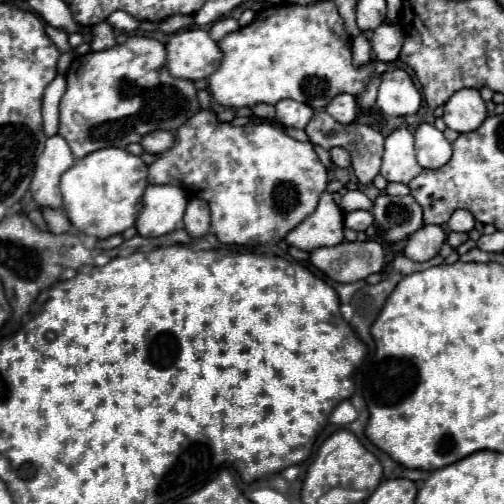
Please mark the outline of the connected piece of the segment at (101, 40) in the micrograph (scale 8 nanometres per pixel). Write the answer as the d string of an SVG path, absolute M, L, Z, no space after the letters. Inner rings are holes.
M100 22L96 26L92 26L92 50L104 50L104 48L112 48L116 44L116 36L114 30L108 22Z

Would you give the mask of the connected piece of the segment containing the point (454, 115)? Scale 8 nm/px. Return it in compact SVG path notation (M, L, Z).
M462 88L444 104L442 118L448 128L464 134L476 130L486 116L488 112L484 100L480 98L480 92L474 88Z

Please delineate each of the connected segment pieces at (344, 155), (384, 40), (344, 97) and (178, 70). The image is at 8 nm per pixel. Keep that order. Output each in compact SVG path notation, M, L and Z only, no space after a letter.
M332 148L330 158L338 168L350 168L350 156L346 148Z
M380 24L370 38L374 58L380 62L394 62L402 50L402 44L404 32L396 24Z
M338 94L324 110L340 124L354 122L356 114L358 114L358 108L356 108L356 102L354 102L352 94Z
M202 28L180 30L166 44L166 68L170 76L184 80L208 78L220 64L222 52Z

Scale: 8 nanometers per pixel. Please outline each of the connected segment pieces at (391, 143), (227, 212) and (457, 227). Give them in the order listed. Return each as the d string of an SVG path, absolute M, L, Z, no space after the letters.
M406 128L394 130L386 138L380 174L388 182L410 184L410 180L414 180L420 172L422 172L422 168L416 160L416 148L414 148L412 132Z
M198 110L174 130L172 148L156 154L156 160L148 166L148 184L178 186L186 190L190 198L206 200L212 212L212 232L222 244L274 246L316 210L328 186L328 170L310 142L298 142L270 124L234 126L220 122L212 110Z
M456 210L448 220L448 228L452 232L470 232L474 228L474 216L468 210Z

